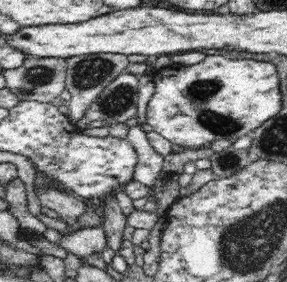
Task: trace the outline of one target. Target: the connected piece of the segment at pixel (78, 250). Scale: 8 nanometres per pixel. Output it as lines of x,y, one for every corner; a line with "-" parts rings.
103,226
83,228
68,235
63,235
56,243
67,252
76,254
78,258
87,257
92,253
101,252
106,246
106,234

